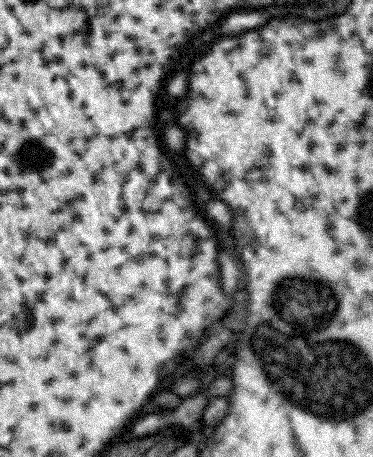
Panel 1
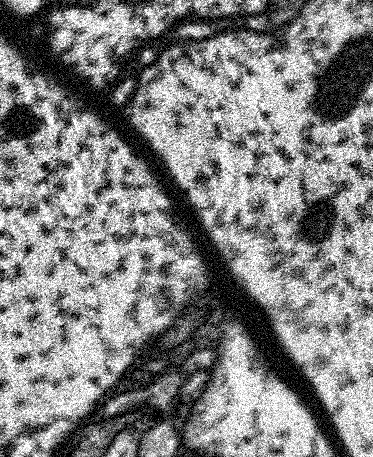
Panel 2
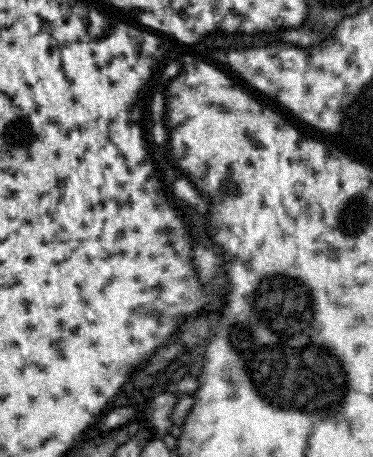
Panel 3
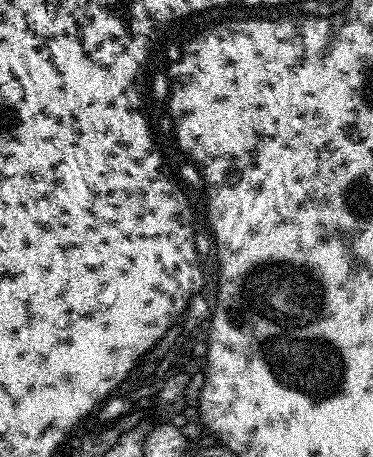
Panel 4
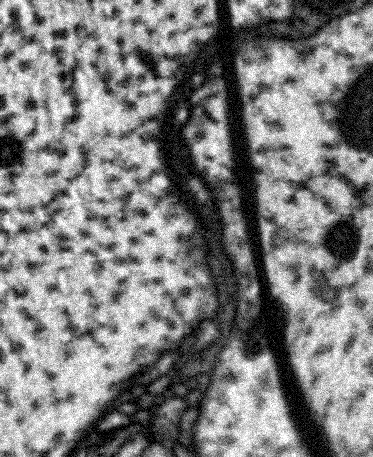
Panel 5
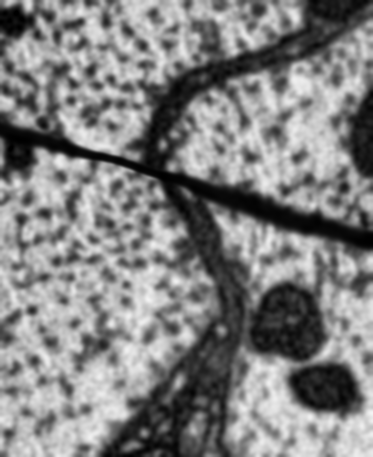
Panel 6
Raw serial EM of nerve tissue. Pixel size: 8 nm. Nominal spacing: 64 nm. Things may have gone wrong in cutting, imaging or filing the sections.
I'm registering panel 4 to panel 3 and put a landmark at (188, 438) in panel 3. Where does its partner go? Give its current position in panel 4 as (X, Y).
(204, 412)

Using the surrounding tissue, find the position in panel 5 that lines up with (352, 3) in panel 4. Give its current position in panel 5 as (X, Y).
(322, 28)

